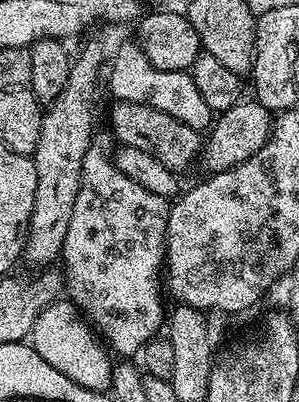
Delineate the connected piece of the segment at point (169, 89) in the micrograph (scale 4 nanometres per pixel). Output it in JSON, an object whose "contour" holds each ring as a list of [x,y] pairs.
{"contour":[[[132,40],[117,48],[116,55],[113,58],[111,55],[110,66],[111,62],[114,69],[124,70],[124,78],[112,78],[108,82],[108,90],[116,102],[137,102],[152,106],[201,132],[207,131],[213,125],[214,111],[210,104],[206,104],[206,100],[202,100],[202,92],[198,92],[198,84],[194,84],[189,71],[166,72],[162,68],[154,68],[154,64],[146,60],[146,52],[142,52],[142,48]]]}

